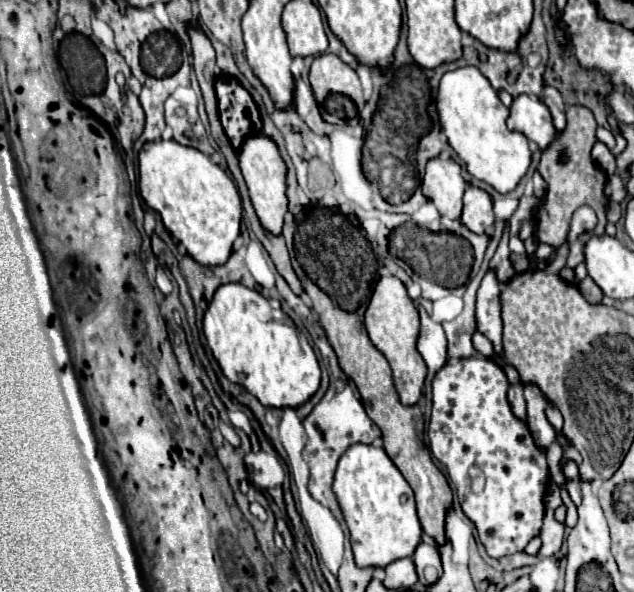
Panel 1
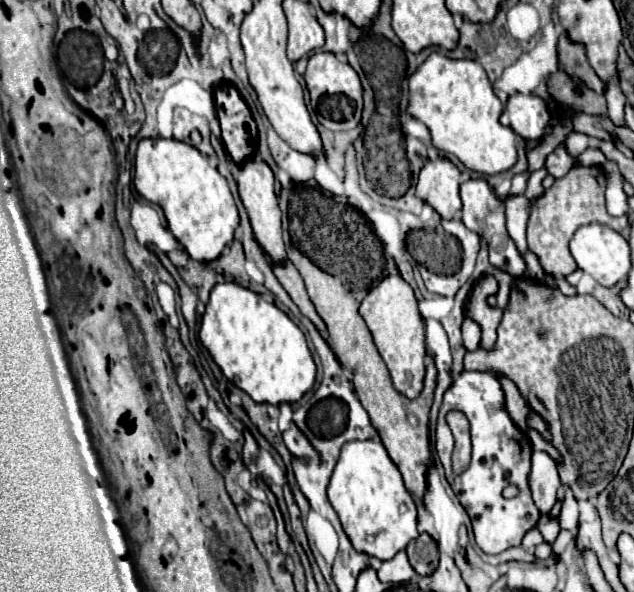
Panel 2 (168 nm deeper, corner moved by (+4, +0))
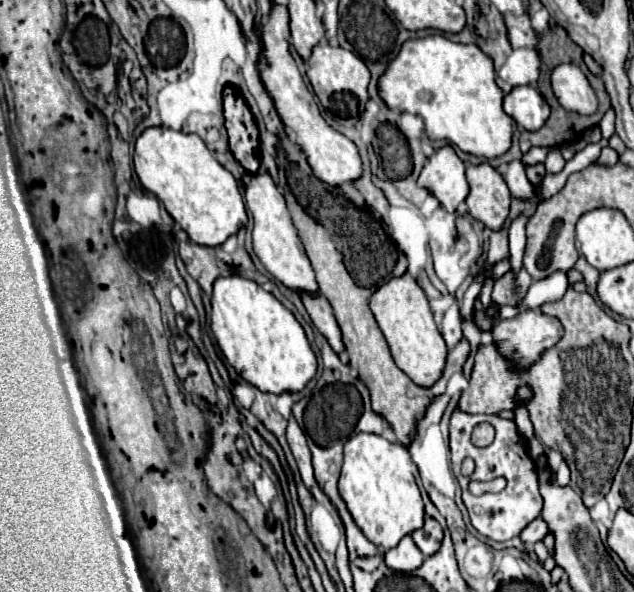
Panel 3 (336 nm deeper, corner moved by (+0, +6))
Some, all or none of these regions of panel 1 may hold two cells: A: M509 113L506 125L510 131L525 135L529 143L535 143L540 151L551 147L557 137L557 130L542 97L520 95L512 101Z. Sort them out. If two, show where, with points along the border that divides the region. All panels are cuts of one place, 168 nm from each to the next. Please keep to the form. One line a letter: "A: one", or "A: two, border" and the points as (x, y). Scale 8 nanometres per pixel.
A: one

